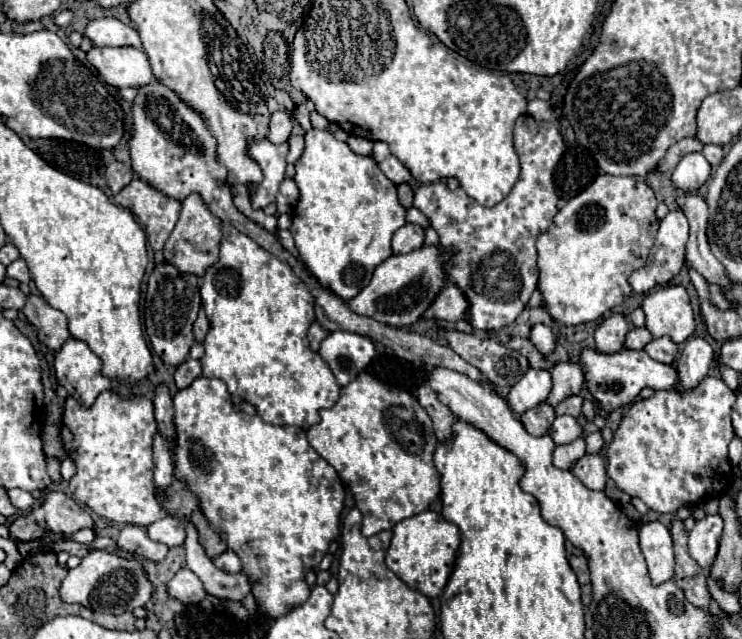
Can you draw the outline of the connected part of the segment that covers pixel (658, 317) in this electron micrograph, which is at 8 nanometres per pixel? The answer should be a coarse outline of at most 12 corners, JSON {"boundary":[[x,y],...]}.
{"boundary":[[682,285],[650,291],[642,303],[646,329],[684,343],[694,313]]}

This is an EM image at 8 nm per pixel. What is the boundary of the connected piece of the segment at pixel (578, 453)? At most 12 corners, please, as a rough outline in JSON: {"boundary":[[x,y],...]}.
{"boundary":[[584,439],[554,449],[554,465],[572,469],[586,455]]}

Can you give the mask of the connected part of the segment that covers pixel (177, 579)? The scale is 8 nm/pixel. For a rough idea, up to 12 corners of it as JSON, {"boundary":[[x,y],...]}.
{"boundary":[[180,569],[168,583],[170,597],[184,605],[204,599],[204,587],[190,569]]}

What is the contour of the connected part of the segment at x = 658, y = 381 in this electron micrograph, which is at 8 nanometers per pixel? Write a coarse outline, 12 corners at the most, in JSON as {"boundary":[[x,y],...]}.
{"boundary":[[582,349],[586,389],[606,413],[644,387],[674,391],[676,369],[646,351]]}

